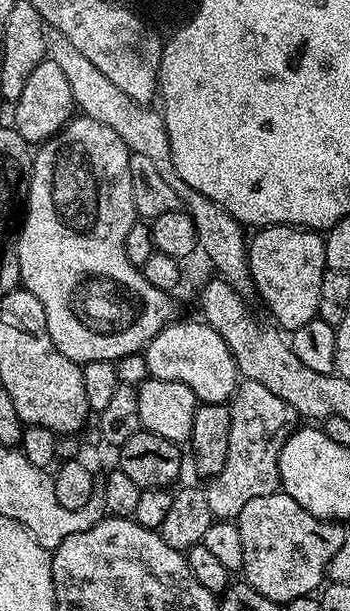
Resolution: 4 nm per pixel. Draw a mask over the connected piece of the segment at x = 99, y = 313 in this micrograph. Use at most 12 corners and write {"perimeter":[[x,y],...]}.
{"perimeter":[[76,116],[16,240],[50,340],[139,354],[177,317],[126,260],[128,146]]}

